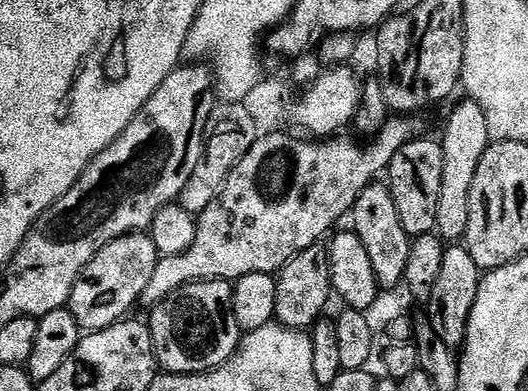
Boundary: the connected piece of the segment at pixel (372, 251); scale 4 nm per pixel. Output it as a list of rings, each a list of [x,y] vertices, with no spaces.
[[[374,182],[363,190],[363,194],[359,194],[359,198],[353,203],[352,220],[352,231],[356,232],[359,242],[363,242],[363,247],[371,257],[371,266],[375,269],[378,285],[382,289],[400,285],[407,270],[411,238],[407,230],[403,230],[403,222],[399,222],[399,210],[395,210],[395,198],[388,183]]]

